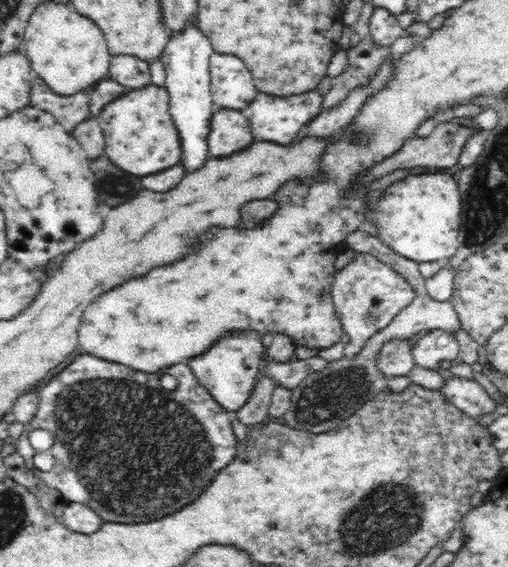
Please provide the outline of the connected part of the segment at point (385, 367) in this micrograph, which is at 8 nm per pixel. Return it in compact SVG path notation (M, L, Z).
M410 340L387 341L377 355L377 368L387 379L407 376L414 367Z

